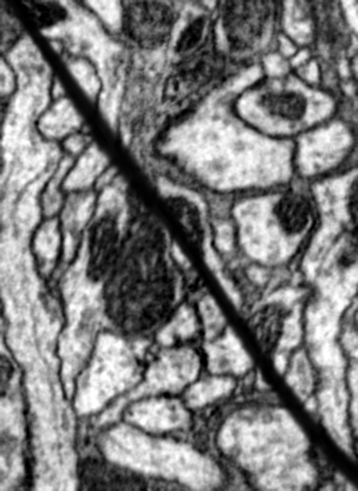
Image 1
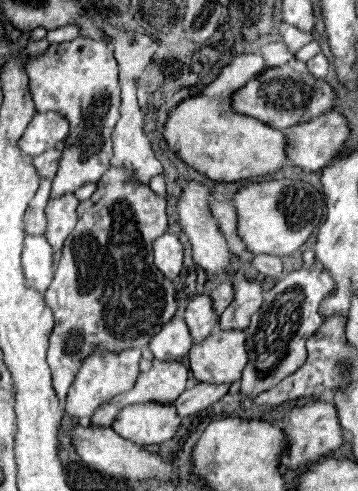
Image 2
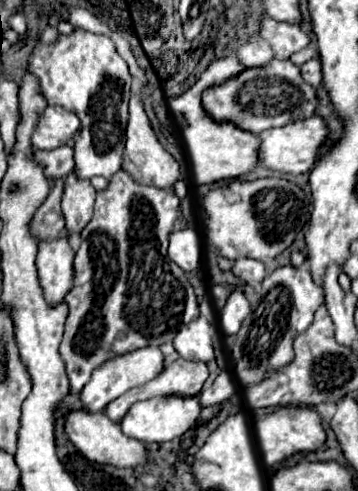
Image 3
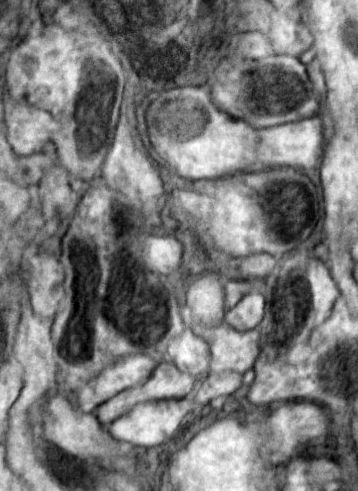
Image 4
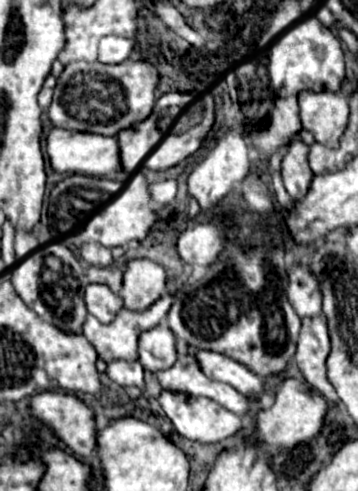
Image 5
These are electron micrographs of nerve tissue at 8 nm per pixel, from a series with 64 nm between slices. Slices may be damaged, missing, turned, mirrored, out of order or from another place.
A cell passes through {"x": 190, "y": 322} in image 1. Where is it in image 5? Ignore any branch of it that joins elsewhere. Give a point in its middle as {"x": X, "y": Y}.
{"x": 155, "y": 350}

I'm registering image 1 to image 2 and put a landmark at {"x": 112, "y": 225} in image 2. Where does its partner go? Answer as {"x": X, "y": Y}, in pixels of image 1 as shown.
{"x": 132, "y": 209}

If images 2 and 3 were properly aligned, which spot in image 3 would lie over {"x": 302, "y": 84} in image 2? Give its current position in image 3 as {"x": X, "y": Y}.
{"x": 294, "y": 86}

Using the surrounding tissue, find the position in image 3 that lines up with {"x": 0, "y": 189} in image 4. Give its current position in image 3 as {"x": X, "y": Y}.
{"x": 18, "y": 184}

